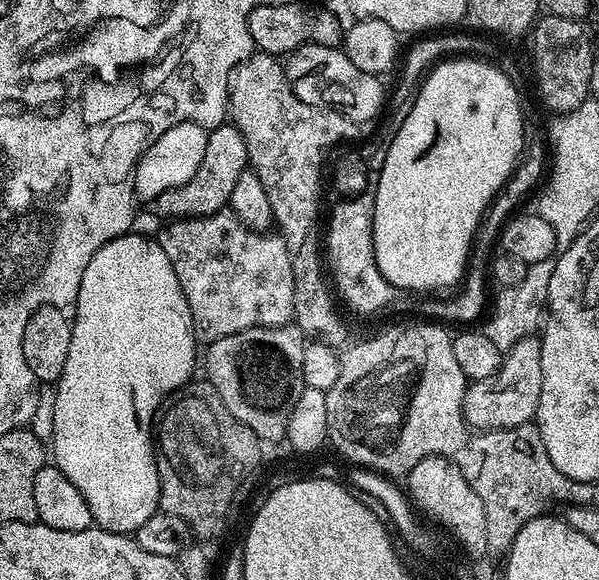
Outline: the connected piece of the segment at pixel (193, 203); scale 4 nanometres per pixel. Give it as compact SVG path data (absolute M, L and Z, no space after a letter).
M224 122L218 128L208 131L208 145L205 158L197 169L197 174L184 185L169 189L154 201L155 212L162 218L186 220L189 216L208 216L214 212L222 212L230 205L233 185L237 178L248 167L247 147L245 138L235 129L235 125Z

